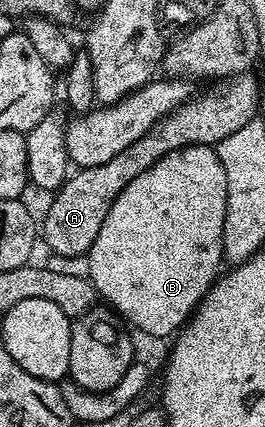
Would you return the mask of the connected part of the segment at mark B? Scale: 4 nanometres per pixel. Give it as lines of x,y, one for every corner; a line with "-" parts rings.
189,145
164,155
160,163
148,167
144,175
136,175
120,191
104,219
104,227
100,227
100,235
96,235
96,243
92,243
88,276
99,298
127,326
135,325
150,337
173,338
220,276
224,265
222,240
227,207
228,179
217,148

